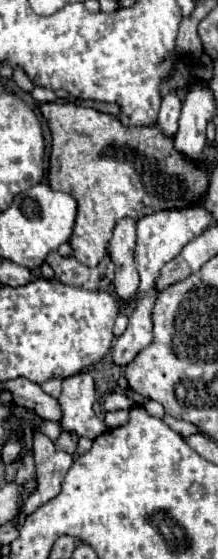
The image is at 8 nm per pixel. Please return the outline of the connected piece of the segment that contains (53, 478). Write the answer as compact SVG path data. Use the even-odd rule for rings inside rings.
M33 429L33 454L37 470L37 490L25 502L25 508L19 516L19 528L23 526L31 512L35 512L39 506L43 506L45 502L59 494L61 482L73 464L71 454L55 450L53 442L37 429Z

